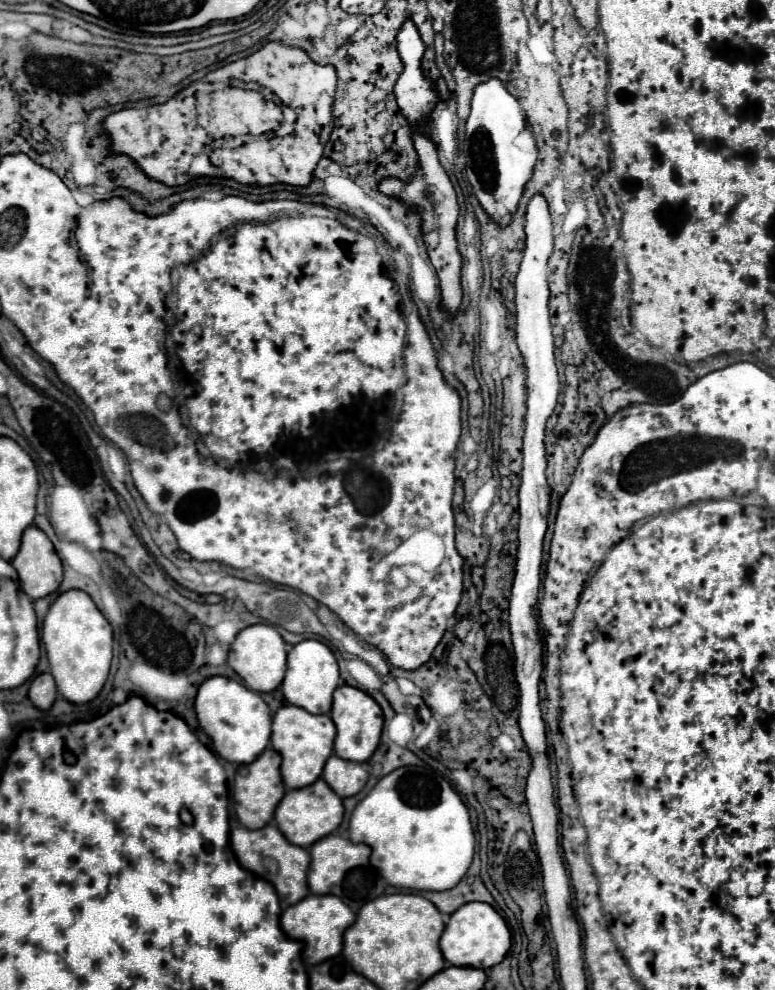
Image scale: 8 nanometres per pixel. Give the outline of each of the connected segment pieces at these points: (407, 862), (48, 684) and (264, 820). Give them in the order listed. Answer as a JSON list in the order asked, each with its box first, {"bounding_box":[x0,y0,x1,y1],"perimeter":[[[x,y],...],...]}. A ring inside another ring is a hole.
[{"bounding_box":[349,767,475,891],"perimeter":[[[399,767],[379,779],[355,807],[349,839],[373,849],[371,865],[393,887],[417,891],[447,891],[467,873],[475,835],[469,811],[449,781],[431,767]]]},{"bounding_box":[29,673,57,711],"perimeter":[[[41,673],[31,681],[29,699],[31,699],[31,703],[35,707],[45,711],[45,709],[49,709],[53,705],[55,697],[57,697],[57,689],[55,689],[55,681],[53,681],[51,673]]]},{"bounding_box":[233,747,285,829],"perimeter":[[[267,747],[253,763],[241,765],[237,769],[237,773],[235,773],[235,791],[233,791],[235,813],[241,821],[241,825],[245,825],[247,829],[265,827],[269,823],[269,819],[273,817],[273,811],[275,811],[277,803],[285,795],[285,785],[283,785],[281,775],[279,775],[279,765],[281,765],[279,753],[271,747]]]}]

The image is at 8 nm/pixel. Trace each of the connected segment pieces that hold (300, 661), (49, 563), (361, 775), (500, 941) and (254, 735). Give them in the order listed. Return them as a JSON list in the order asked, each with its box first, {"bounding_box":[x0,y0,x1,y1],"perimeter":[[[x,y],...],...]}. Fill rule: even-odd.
[{"bounding_box":[281,639,339,713],"perimeter":[[[305,639],[297,645],[293,645],[287,653],[287,673],[281,683],[281,691],[287,699],[287,703],[297,705],[309,713],[329,713],[331,711],[331,695],[335,687],[339,685],[339,667],[335,661],[335,655],[331,649],[317,641],[317,639]]]},{"bounding_box":[11,525,63,599],"perimeter":[[[35,525],[25,529],[21,549],[11,565],[19,573],[21,589],[31,599],[41,599],[53,593],[63,579],[63,567],[59,557],[55,555],[53,543]]]},{"bounding_box":[323,755,369,799],"perimeter":[[[331,755],[323,769],[323,779],[341,799],[359,793],[365,787],[367,777],[369,777],[369,773],[363,765],[345,761],[337,755]]]},{"bounding_box":[439,903,511,969],"perimeter":[[[465,903],[461,909],[457,909],[449,923],[445,925],[445,931],[439,939],[441,953],[447,963],[457,967],[473,967],[473,969],[489,969],[497,963],[501,963],[511,947],[511,935],[503,921],[503,917],[487,903]]]},{"bounding_box":[195,677,271,763],"perimeter":[[[209,677],[201,683],[195,713],[201,729],[211,737],[215,751],[229,763],[249,763],[257,757],[271,737],[271,711],[259,693],[227,677]]]}]

